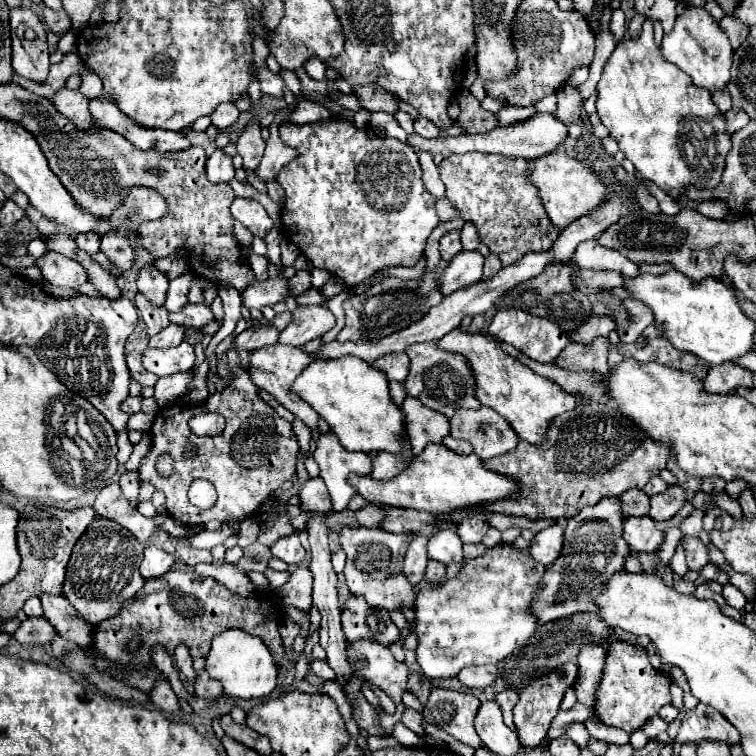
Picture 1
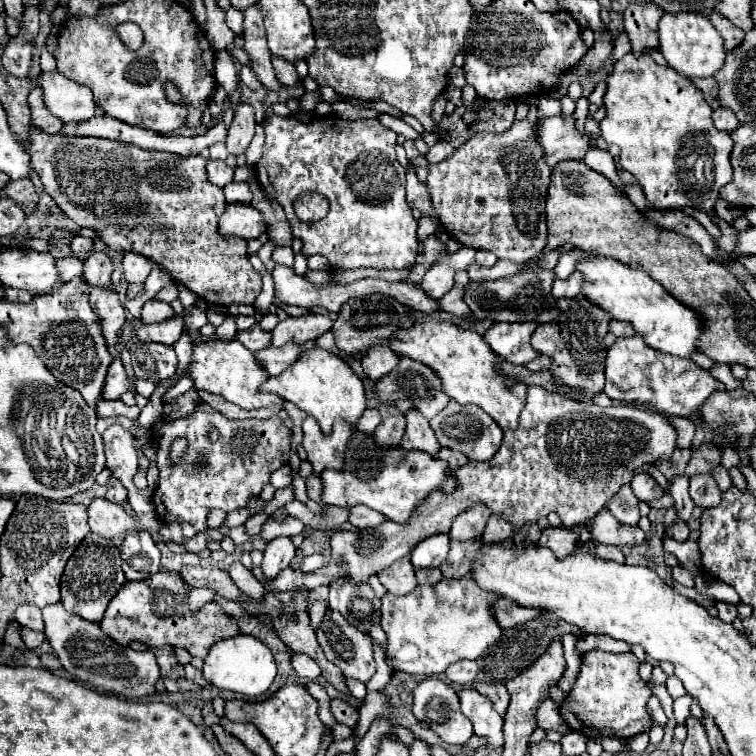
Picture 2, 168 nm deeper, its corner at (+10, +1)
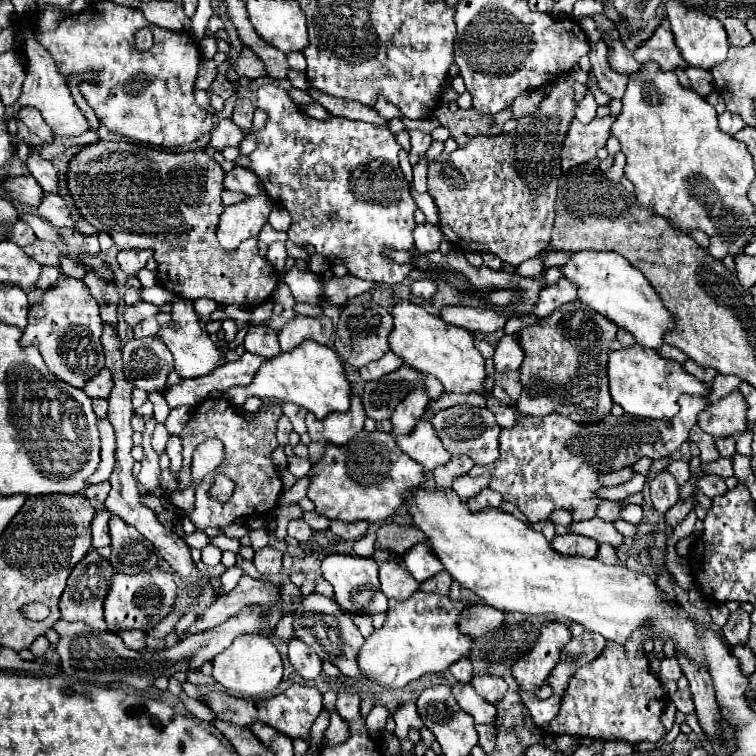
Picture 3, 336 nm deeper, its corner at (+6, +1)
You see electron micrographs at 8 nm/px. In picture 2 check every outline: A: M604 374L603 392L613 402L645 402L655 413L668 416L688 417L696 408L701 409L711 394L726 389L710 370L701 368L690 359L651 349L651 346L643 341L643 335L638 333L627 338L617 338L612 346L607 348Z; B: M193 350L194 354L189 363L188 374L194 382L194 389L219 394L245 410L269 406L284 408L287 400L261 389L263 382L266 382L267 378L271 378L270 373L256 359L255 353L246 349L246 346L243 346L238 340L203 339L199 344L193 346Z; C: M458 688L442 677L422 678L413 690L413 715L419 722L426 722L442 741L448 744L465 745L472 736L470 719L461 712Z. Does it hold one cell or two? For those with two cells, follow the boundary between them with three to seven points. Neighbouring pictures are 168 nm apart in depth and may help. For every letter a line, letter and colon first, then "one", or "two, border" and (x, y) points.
A: one
B: one
C: one

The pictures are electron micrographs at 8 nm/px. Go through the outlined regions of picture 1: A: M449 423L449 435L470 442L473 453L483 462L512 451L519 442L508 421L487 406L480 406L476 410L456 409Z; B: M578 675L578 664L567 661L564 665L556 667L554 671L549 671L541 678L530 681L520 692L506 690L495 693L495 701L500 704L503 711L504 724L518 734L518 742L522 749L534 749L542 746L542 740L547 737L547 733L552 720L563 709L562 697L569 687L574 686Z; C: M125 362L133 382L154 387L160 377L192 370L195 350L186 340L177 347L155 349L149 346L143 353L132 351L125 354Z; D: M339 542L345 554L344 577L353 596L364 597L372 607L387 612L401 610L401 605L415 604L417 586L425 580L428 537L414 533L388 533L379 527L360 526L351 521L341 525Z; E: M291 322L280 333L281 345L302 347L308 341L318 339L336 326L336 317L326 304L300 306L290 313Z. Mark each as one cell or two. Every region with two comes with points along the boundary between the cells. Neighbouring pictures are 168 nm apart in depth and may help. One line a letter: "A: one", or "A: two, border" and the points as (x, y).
A: one
B: two, border (519, 692), (512, 710), (515, 729)
C: two, border (141, 353), (141, 365), (157, 378)
D: two, border (415, 534), (405, 550), (401, 566), (404, 577), (415, 589)
E: one

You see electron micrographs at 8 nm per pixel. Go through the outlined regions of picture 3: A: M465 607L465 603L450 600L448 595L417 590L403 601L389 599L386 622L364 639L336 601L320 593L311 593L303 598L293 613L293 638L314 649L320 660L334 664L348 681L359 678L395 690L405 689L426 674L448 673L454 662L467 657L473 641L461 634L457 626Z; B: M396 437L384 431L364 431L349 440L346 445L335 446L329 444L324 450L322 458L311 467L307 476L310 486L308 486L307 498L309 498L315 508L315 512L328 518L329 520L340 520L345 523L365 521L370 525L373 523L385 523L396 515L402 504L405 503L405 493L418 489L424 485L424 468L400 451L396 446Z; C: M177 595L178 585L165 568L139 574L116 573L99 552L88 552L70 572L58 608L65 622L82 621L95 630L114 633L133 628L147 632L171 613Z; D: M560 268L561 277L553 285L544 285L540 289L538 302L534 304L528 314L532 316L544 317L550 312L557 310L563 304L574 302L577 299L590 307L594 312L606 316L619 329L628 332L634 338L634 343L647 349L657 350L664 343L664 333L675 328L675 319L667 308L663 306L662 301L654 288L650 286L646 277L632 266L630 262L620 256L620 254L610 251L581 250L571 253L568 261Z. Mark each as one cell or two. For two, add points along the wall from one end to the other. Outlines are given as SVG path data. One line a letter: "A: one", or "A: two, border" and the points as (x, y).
A: two, border (365, 639), (356, 655), (357, 666), (364, 679)
B: one
C: two, border (115, 572), (111, 577), (109, 588), (103, 598), (103, 619), (108, 630)
D: two, border (561, 277), (565, 277), (576, 287), (577, 298)

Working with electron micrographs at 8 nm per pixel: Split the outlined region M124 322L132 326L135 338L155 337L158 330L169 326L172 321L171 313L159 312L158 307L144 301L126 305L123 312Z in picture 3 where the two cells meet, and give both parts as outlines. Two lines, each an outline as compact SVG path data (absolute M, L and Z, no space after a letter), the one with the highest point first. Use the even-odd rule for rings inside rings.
M137 301L134 304L126 305L123 312L124 322L129 326L138 325L138 322L146 318L154 317L159 314L158 307L144 301Z
M159 312L158 315L154 317L146 318L138 322L138 325L134 325L132 330L135 338L147 338L147 337L155 337L158 330L163 328L164 326L169 326L172 321L171 313Z

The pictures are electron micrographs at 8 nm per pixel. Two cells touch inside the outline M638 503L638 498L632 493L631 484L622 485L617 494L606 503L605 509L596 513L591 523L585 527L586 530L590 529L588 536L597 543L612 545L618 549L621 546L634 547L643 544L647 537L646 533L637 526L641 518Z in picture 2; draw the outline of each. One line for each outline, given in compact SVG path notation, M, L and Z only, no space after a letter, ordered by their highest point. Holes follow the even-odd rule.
M631 484L622 485L617 494L605 505L605 510L616 517L617 521L628 526L636 526L641 518L639 501L631 490Z
M609 510L599 511L587 525L590 529L588 536L597 543L612 545L620 549L621 546L638 546L646 541L646 533L636 526L619 523Z

